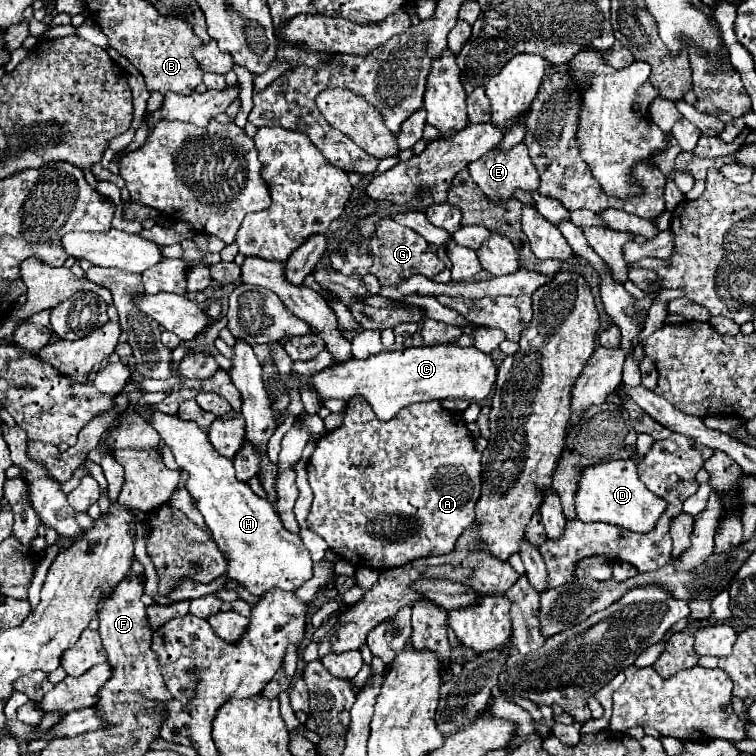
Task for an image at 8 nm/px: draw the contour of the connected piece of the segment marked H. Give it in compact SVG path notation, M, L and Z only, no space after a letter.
M153 408L145 422L159 432L163 446L173 452L177 466L189 474L185 488L191 494L195 508L203 514L215 544L225 552L229 560L227 576L231 580L243 584L251 594L261 596L273 586L281 590L297 590L313 576L311 556L301 538L283 528L277 512L265 498L259 498L247 482L237 480L233 460L217 454L207 434L197 424Z

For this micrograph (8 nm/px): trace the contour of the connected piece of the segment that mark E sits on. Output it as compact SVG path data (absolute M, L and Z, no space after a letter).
M519 142L517 146L513 146L509 150L493 148L485 156L481 156L481 160L469 162L469 172L471 172L471 178L475 180L475 184L495 202L505 202L509 196L513 196L515 188L531 192L531 190L537 190L537 186L539 186L539 174L535 170L535 164L531 162L525 142Z

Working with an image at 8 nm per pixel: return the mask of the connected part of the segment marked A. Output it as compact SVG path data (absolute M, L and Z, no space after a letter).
M351 400L351 402L347 402L343 424L319 438L319 442L315 446L315 452L313 452L313 456L307 464L309 486L313 490L313 504L311 504L311 510L309 510L307 524L315 534L319 534L327 542L327 546L339 558L351 562L357 568L359 566L371 566L375 570L383 570L383 568L403 566L403 564L419 560L419 558L435 558L435 556L447 554L447 552L453 550L453 546L457 542L457 536L461 536L461 532L467 526L471 526L473 520L475 520L473 508L475 508L475 502L479 500L479 494L481 494L481 454L477 454L473 446L475 446L473 436L467 430L467 424L461 418L461 414L445 410L439 402L409 404L407 408L397 412L397 416L393 416L391 420L381 422L381 420L375 418L375 414L371 412L371 408L365 400Z

